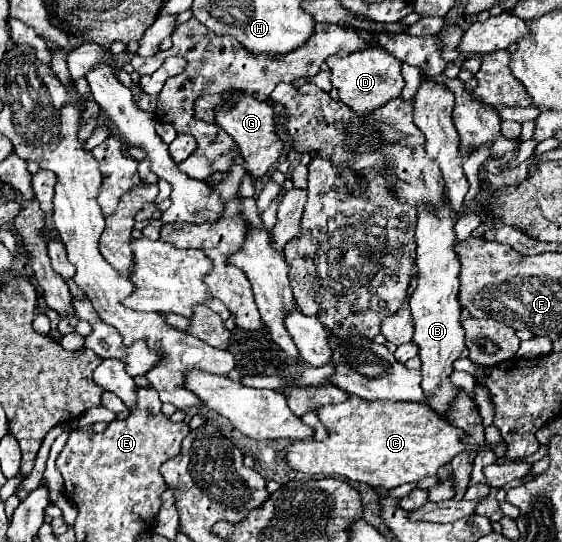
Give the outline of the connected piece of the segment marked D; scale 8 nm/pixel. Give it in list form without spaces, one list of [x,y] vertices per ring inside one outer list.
[[[339,22],[339,26],[355,30],[357,34],[363,34],[363,38],[367,38],[369,46],[355,54],[347,54],[343,58],[339,58],[339,56],[327,58],[327,66],[331,72],[331,84],[333,84],[333,88],[337,88],[339,100],[343,104],[351,106],[357,114],[369,114],[375,108],[387,104],[389,100],[393,100],[401,94],[401,90],[405,86],[405,80],[401,76],[401,62],[395,56],[387,54],[387,50],[383,50],[381,46],[375,46],[375,42],[371,42],[373,34],[369,30],[357,28],[357,26],[345,24],[345,22]]]

